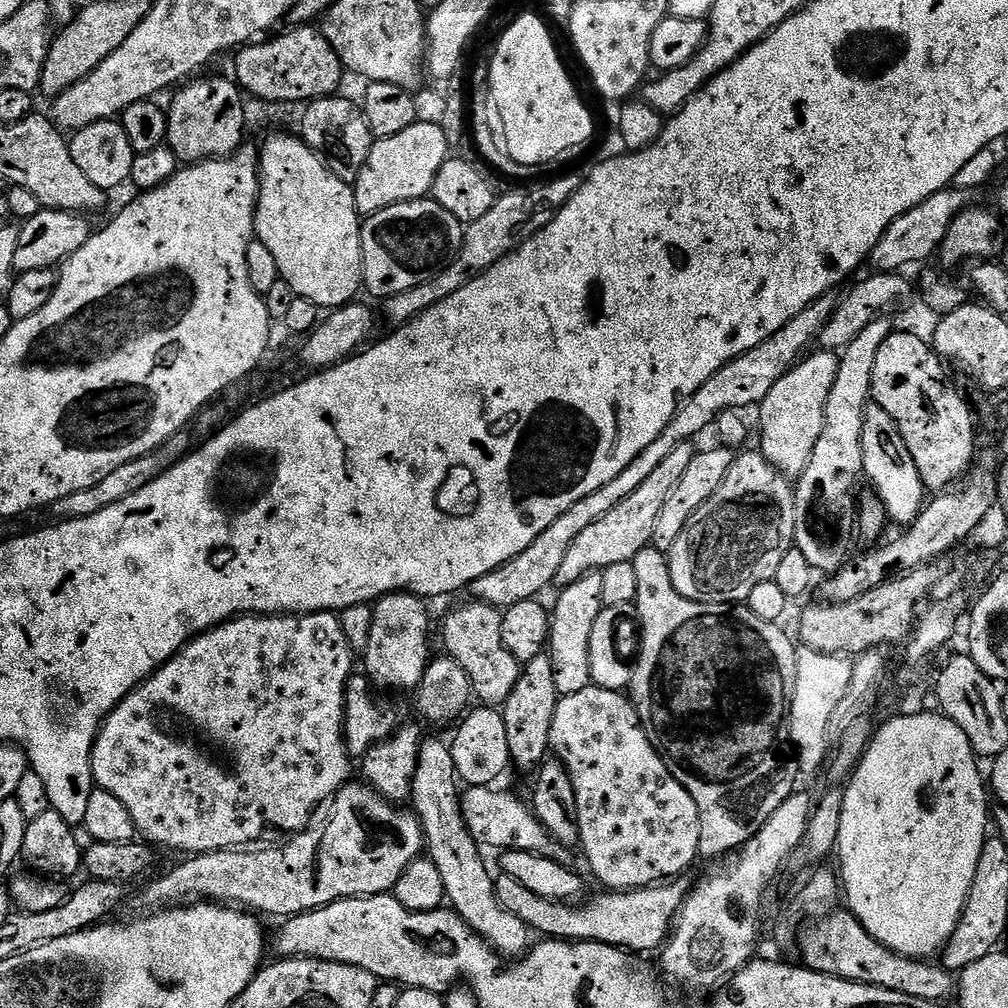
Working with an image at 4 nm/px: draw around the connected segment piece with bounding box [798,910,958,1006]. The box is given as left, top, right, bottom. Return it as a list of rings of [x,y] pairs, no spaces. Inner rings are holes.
[[[833,910],[819,918],[809,919],[805,924],[808,925],[798,932],[803,967],[827,976],[836,976],[839,980],[852,980],[856,984],[869,984],[894,990],[898,994],[910,994],[910,998],[929,1000],[938,1006],[943,1005],[943,1000],[951,996],[953,999],[957,995],[957,977],[947,968],[936,962],[909,960],[907,956],[891,952],[870,935],[853,912]]]

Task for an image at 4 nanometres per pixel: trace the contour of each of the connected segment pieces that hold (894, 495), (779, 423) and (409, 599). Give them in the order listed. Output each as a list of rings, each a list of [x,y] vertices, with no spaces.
[[[874,402],[866,406],[866,414],[862,422],[862,458],[864,459],[864,476],[873,484],[875,495],[884,504],[887,519],[902,526],[911,526],[920,516],[920,509],[926,503],[926,489],[918,474],[918,466],[914,466],[914,458],[910,458],[910,450],[906,450],[906,442],[902,442],[902,434],[882,410]]]
[[[816,350],[805,355],[799,364],[795,364],[785,376],[774,382],[774,390],[770,390],[770,394],[766,394],[758,406],[759,451],[783,476],[799,478],[806,470],[814,454],[814,446],[818,446],[818,438],[822,438],[826,398],[830,398],[834,378],[838,378],[839,365],[840,357],[832,350]]]
[[[388,592],[371,605],[373,622],[370,625],[369,644],[362,651],[364,657],[363,675],[372,681],[377,689],[389,688],[392,692],[408,692],[419,689],[424,681],[424,671],[428,669],[428,608],[423,599],[408,592]]]

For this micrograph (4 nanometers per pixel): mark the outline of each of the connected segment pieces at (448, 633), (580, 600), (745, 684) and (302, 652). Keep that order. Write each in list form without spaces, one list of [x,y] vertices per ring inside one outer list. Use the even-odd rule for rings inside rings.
[[[479,602],[467,603],[468,604],[462,605],[461,608],[454,609],[453,612],[445,618],[443,651],[451,656],[454,662],[458,662],[458,666],[462,666],[462,670],[466,670],[466,674],[472,683],[473,697],[475,697],[481,705],[503,706],[506,702],[506,698],[510,698],[510,690],[514,690],[514,686],[518,682],[522,667],[521,661],[516,660],[514,654],[510,654],[510,650],[502,638],[501,609]]]
[[[593,570],[578,582],[566,586],[556,600],[556,609],[550,612],[552,635],[550,637],[550,655],[554,662],[554,686],[561,696],[578,694],[592,684],[590,674],[590,630],[604,609],[602,602],[602,571]]]
[[[651,546],[644,548],[631,560],[634,566],[634,575],[638,577],[638,594],[634,611],[640,615],[640,628],[644,637],[640,640],[640,657],[634,660],[632,670],[632,686],[630,699],[636,705],[636,712],[640,716],[640,723],[648,732],[650,742],[660,752],[660,757],[666,762],[670,774],[686,786],[690,798],[694,798],[694,806],[698,806],[700,819],[700,856],[703,859],[716,860],[719,856],[727,857],[743,848],[744,843],[797,791],[796,772],[798,773],[798,760],[794,755],[794,745],[788,726],[788,717],[792,715],[792,691],[796,689],[796,654],[797,645],[780,629],[779,623],[762,622],[758,614],[754,614],[747,606],[740,604],[699,604],[690,598],[682,598],[678,590],[674,590],[674,582],[670,578],[668,558],[663,552]]]
[[[305,612],[303,614],[245,614],[227,620],[225,624],[220,624],[216,628],[211,628],[208,632],[202,632],[194,639],[189,640],[175,656],[171,656],[159,670],[147,680],[143,680],[131,694],[125,698],[117,706],[111,714],[104,719],[104,724],[100,728],[99,734],[96,735],[94,742],[94,750],[92,751],[92,779],[96,788],[106,790],[110,794],[114,794],[114,798],[118,798],[122,802],[122,806],[126,806],[126,810],[130,810],[130,818],[134,818],[134,826],[137,833],[149,845],[157,846],[161,844],[164,848],[173,848],[176,852],[184,852],[180,854],[199,854],[201,852],[227,852],[229,850],[239,849],[241,846],[248,846],[255,836],[263,834],[267,828],[281,828],[287,834],[295,834],[305,827],[304,824],[312,816],[312,811],[319,806],[320,803],[331,801],[332,797],[349,783],[352,772],[353,757],[348,754],[348,747],[344,744],[344,695],[346,694],[346,686],[348,680],[354,674],[352,668],[352,657],[354,651],[347,641],[346,633],[343,629],[341,617],[335,612]]]

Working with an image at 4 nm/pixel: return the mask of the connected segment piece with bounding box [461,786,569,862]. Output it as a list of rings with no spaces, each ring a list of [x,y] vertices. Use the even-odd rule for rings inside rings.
[[[492,786],[469,787],[468,793],[465,791],[461,799],[465,826],[478,845],[485,849],[500,848],[499,850],[533,852],[551,860],[567,861],[569,849],[548,833],[546,826],[542,826],[542,822],[538,820],[531,807],[508,792],[495,792],[496,790]]]

